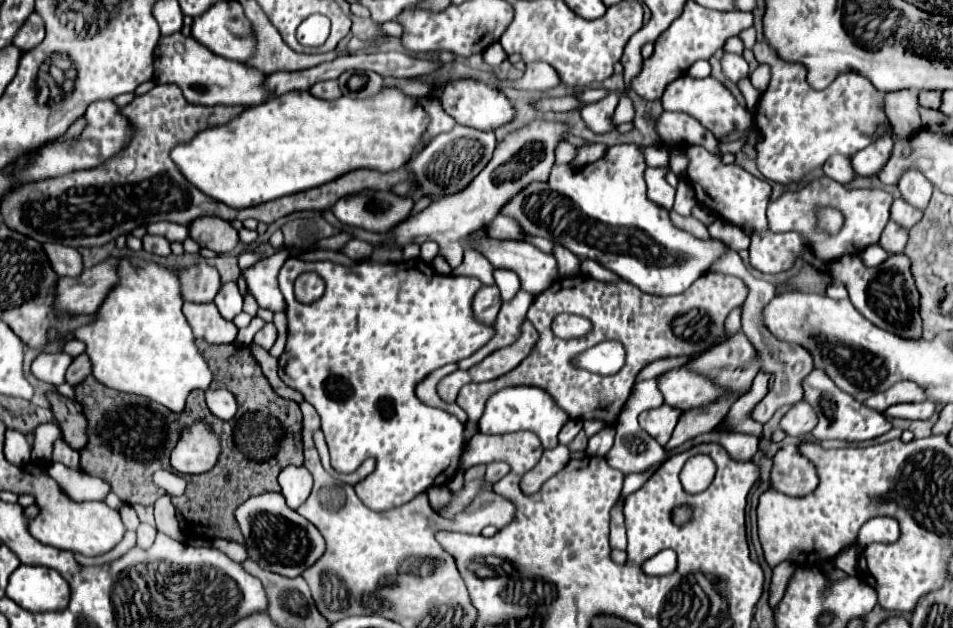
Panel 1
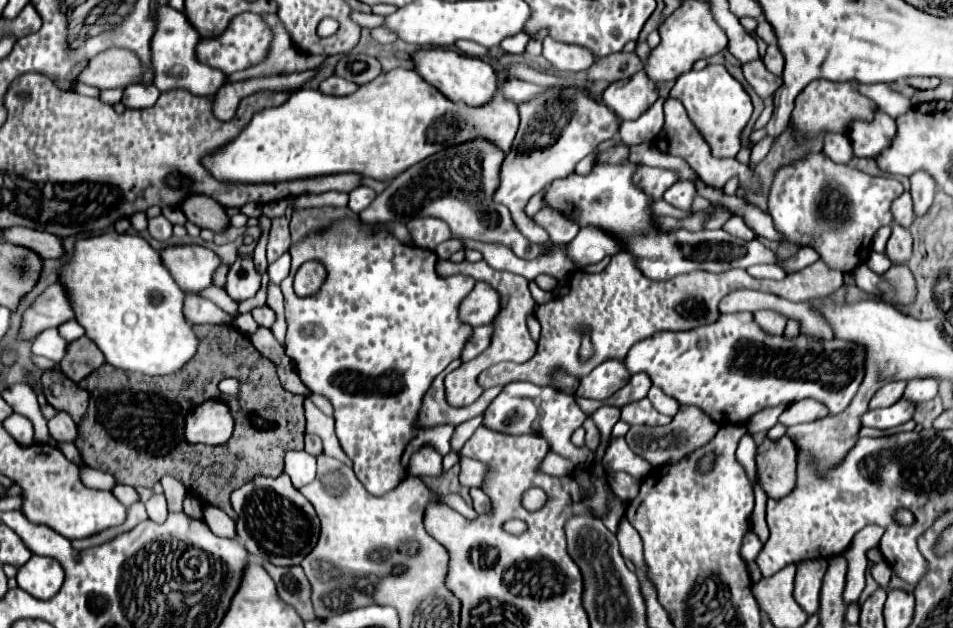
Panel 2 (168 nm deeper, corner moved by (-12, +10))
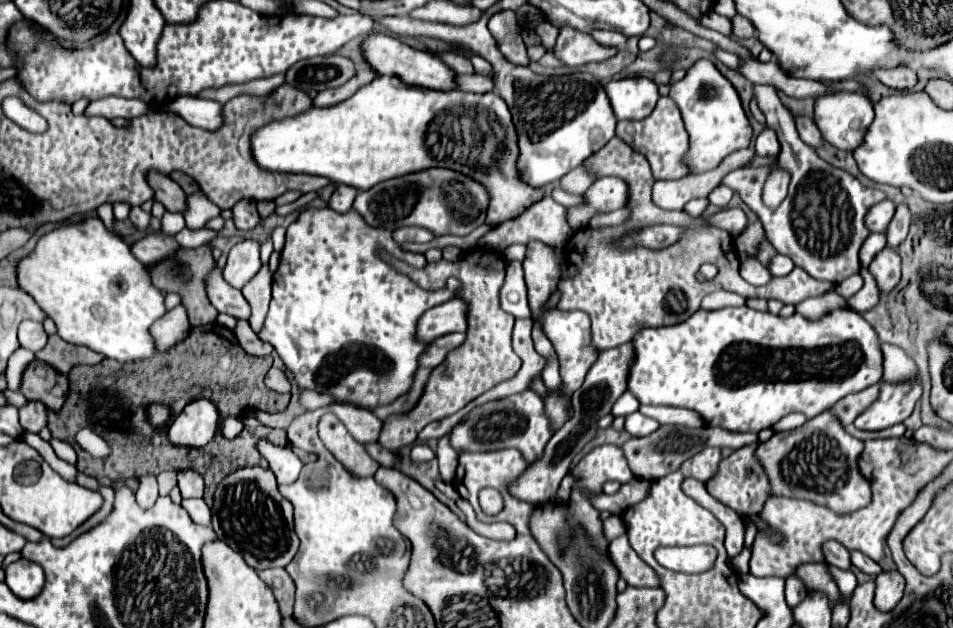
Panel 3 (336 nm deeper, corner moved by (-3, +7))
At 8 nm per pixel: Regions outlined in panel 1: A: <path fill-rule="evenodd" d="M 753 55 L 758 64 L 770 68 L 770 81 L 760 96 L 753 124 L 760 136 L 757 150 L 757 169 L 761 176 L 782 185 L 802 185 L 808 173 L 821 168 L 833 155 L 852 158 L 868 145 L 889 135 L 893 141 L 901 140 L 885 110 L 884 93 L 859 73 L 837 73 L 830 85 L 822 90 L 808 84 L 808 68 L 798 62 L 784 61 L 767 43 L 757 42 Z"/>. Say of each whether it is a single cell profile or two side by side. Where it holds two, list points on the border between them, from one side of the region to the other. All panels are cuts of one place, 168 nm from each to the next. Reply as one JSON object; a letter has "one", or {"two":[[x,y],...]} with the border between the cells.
{"A":"one"}

